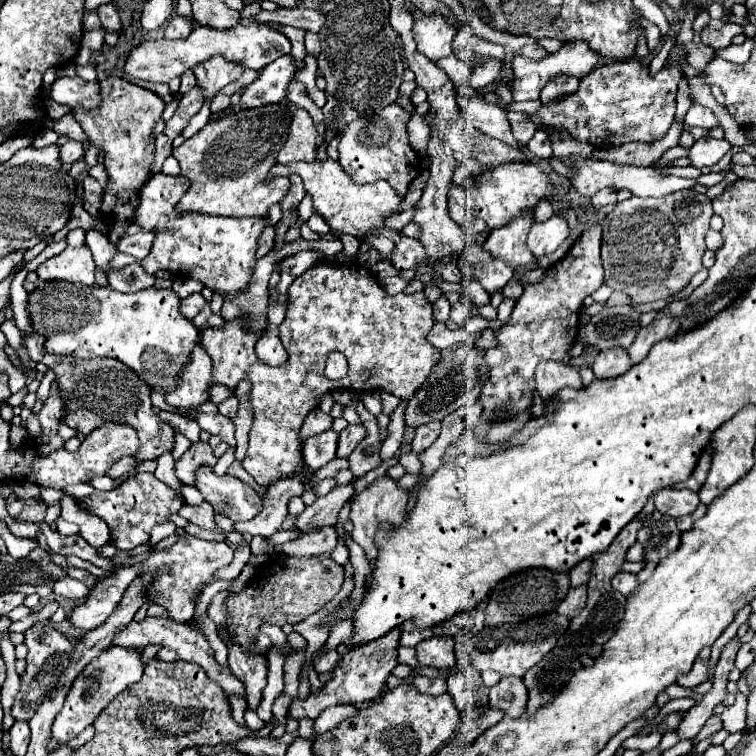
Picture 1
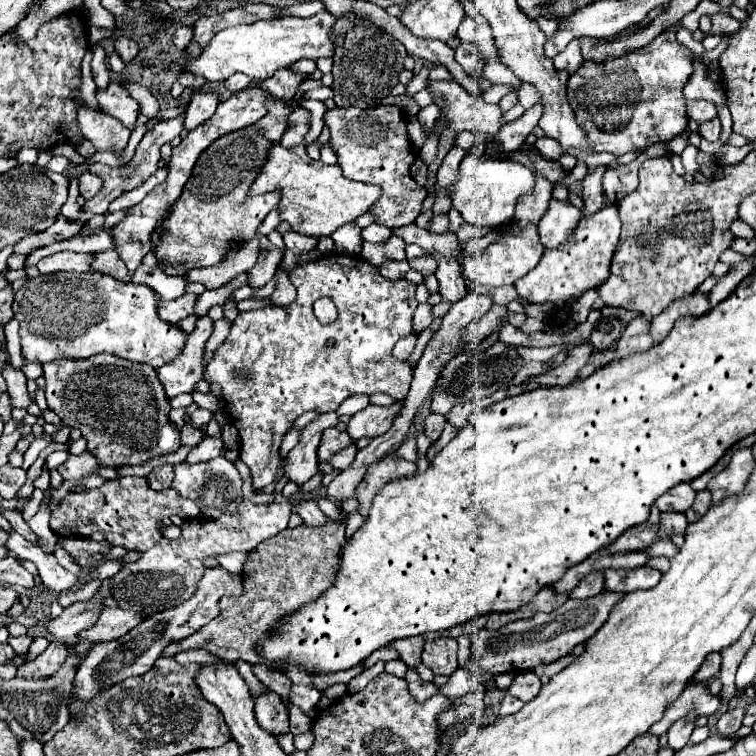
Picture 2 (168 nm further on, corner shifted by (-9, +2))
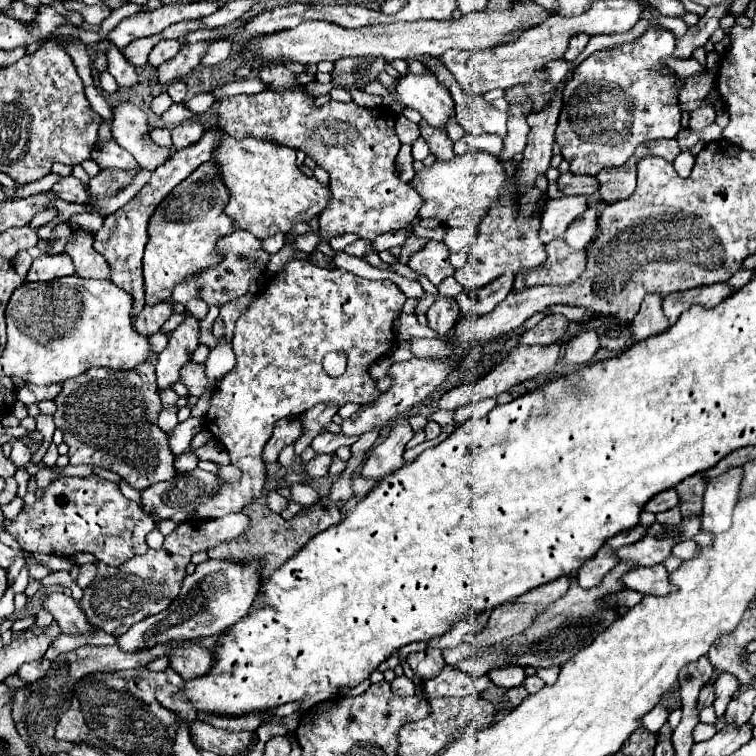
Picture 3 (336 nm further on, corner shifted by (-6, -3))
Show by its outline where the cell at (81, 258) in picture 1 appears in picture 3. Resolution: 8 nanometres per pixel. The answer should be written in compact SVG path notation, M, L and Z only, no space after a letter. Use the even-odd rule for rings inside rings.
M43 254L33 260L29 272L27 272L27 282L49 282L55 278L71 276L75 272L75 266L71 266L71 258L67 254Z

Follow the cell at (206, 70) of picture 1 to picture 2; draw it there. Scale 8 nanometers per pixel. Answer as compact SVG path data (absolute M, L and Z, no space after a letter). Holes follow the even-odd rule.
M204 87L192 89L190 95L190 105L186 109L186 121L184 121L184 129L192 131L194 127L198 127L200 123L204 123L208 117L214 115L216 107L220 103L220 95L206 91Z

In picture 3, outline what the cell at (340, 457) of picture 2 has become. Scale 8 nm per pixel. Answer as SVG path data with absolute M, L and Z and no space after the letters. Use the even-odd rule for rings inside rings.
M329 454L315 456L315 458L309 460L307 464L303 464L303 468L305 468L305 472L307 472L309 476L313 476L313 478L317 478L317 476L327 476L327 472L329 472L329 464L331 464L331 458L333 458L333 456L329 456Z

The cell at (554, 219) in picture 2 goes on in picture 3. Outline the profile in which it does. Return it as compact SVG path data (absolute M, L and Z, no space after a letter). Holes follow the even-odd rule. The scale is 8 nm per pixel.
M561 196L557 200L547 200L541 214L539 238L543 244L549 244L553 238L565 234L567 226L587 210L587 196Z

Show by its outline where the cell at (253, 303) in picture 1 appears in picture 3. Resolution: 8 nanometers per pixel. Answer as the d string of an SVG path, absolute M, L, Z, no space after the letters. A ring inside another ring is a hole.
M189 362L183 366L179 382L183 382L187 386L189 396L197 396L197 398L209 388L209 380L205 376L205 366L195 364L195 362Z

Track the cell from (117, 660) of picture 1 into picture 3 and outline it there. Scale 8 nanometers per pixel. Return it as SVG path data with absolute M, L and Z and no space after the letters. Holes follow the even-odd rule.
M209 558L207 562L199 564L191 576L183 580L179 596L175 598L175 602L171 602L167 610L131 626L127 634L119 636L117 644L121 646L121 650L147 650L155 644L169 642L171 638L197 640L225 632L249 612L259 586L259 566L259 560L229 562Z

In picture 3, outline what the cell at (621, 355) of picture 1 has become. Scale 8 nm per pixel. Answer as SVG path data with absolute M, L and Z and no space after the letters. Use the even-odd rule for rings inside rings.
M647 294L643 298L641 310L633 318L633 336L637 342L669 328L667 316L663 314L663 308L661 308L661 302L663 302L661 294Z

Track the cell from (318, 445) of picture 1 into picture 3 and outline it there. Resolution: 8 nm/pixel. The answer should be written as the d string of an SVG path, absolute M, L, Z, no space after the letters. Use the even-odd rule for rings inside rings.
M321 432L313 438L311 442L311 448L317 452L317 454L335 454L337 448L341 446L351 446L357 438L353 436L345 436L345 434L331 434L331 432Z

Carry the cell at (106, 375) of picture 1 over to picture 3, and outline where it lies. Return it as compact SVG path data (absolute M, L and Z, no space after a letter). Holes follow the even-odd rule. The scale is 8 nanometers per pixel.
M145 360L133 370L95 368L71 382L63 382L63 392L55 398L55 426L63 432L63 442L69 446L71 464L95 464L119 474L135 490L145 490L151 484L173 480L173 452L167 434L157 426L161 398L157 394L155 364Z

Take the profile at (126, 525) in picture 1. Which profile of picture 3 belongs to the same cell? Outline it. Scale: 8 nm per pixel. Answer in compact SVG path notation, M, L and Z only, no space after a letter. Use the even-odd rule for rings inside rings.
M99 476L89 478L55 478L47 488L43 488L43 496L35 500L33 506L23 506L23 510L15 516L15 520L5 520L1 526L7 534L11 534L19 546L27 552L55 554L55 556L73 556L77 552L89 552L97 560L109 566L121 566L127 558L147 552L145 536L155 528L153 520L139 510L137 502L127 500L115 482L103 480Z

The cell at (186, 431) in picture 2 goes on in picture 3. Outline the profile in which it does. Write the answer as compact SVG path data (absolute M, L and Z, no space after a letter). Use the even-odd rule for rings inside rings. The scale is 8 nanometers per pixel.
M171 406L171 408L163 408L159 412L159 418L157 418L157 426L163 430L163 432L171 432L175 426L177 426L177 406Z

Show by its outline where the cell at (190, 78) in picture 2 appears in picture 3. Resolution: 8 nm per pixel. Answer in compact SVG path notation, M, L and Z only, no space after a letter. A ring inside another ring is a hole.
M171 82L171 84L167 86L167 94L171 96L171 100L173 100L175 104L179 104L179 102L185 100L185 92L187 92L187 88L185 88L183 82Z

